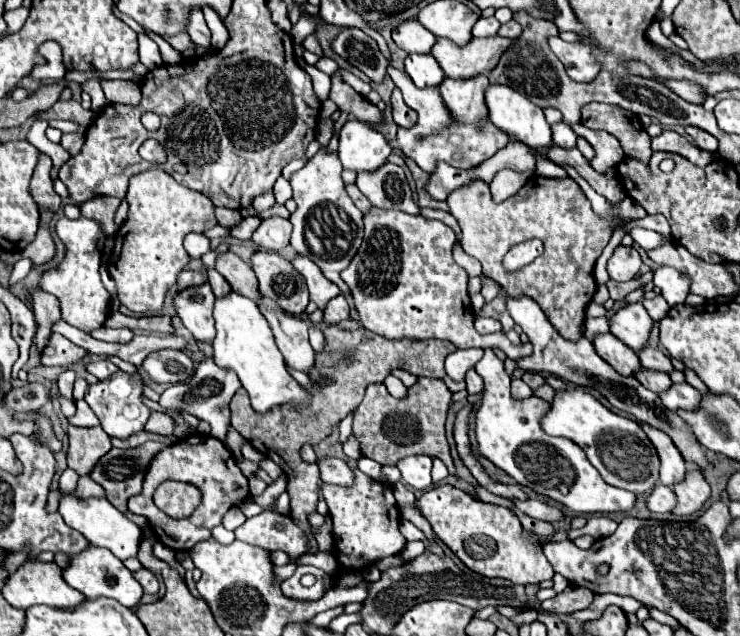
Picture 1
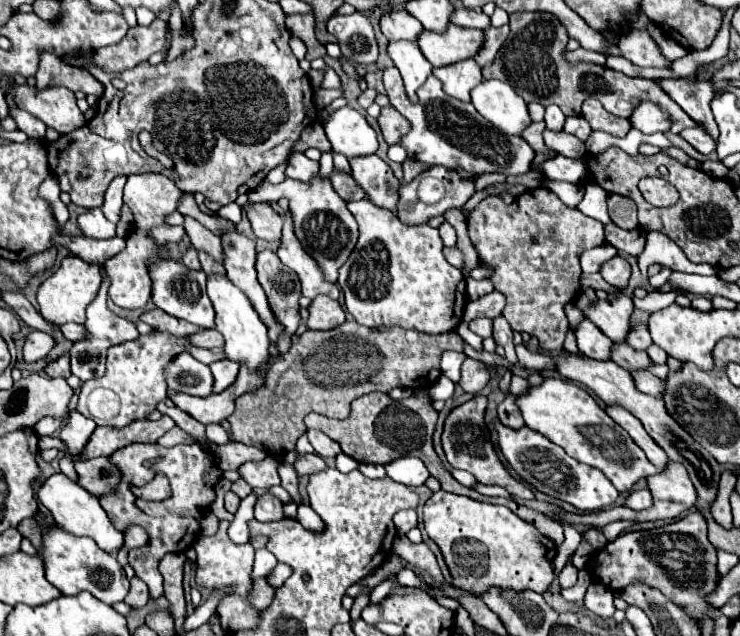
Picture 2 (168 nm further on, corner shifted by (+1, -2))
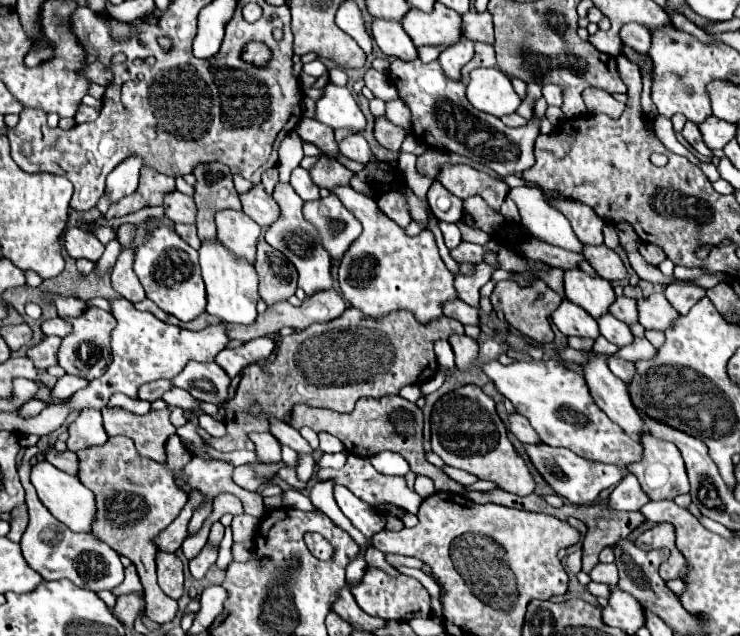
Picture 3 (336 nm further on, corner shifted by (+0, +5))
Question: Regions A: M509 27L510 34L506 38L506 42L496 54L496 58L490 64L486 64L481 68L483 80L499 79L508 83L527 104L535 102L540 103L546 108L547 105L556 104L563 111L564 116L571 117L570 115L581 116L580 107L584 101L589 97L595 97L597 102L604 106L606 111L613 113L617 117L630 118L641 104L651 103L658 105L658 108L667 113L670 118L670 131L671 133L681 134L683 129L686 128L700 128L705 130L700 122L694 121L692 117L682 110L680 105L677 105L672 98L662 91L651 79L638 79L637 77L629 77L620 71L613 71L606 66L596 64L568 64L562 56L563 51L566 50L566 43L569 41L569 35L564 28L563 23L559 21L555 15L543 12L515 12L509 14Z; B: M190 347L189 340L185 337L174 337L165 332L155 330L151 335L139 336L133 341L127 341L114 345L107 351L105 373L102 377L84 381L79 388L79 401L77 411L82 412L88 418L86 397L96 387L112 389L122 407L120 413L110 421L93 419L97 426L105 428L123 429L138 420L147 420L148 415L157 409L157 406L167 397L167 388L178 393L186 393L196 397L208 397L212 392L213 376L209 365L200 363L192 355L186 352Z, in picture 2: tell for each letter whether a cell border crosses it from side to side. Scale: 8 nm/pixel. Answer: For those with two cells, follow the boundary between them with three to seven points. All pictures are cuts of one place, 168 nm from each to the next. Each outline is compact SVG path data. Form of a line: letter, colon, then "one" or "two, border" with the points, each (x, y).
A: one
B: two, border (185, 351), (176, 354), (163, 367), (162, 373), (167, 387)

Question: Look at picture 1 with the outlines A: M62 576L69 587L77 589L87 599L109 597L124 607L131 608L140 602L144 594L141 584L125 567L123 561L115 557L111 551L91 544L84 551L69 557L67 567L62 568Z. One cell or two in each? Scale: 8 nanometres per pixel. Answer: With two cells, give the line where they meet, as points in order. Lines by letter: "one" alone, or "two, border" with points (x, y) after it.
A: one

